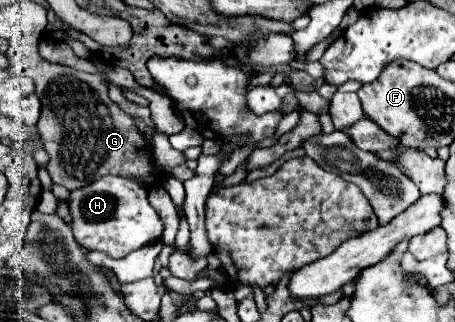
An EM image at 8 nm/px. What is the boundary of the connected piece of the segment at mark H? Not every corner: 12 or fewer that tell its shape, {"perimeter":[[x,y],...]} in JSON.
{"perimeter":[[103,176],[69,192],[77,244],[125,258],[163,232],[147,190]]}

